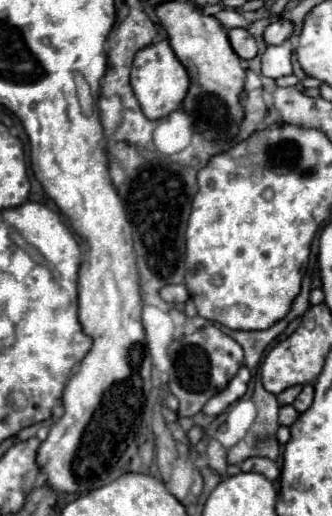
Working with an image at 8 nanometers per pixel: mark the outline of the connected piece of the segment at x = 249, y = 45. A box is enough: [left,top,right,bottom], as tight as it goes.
[229,29,257,59]

